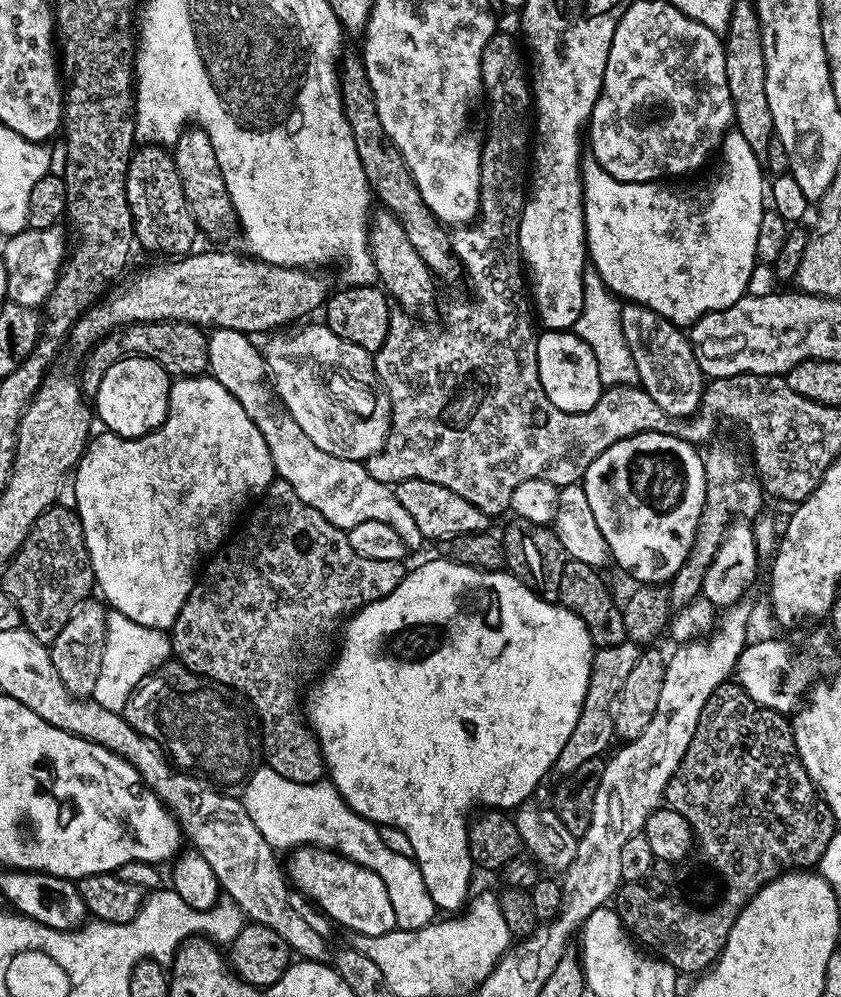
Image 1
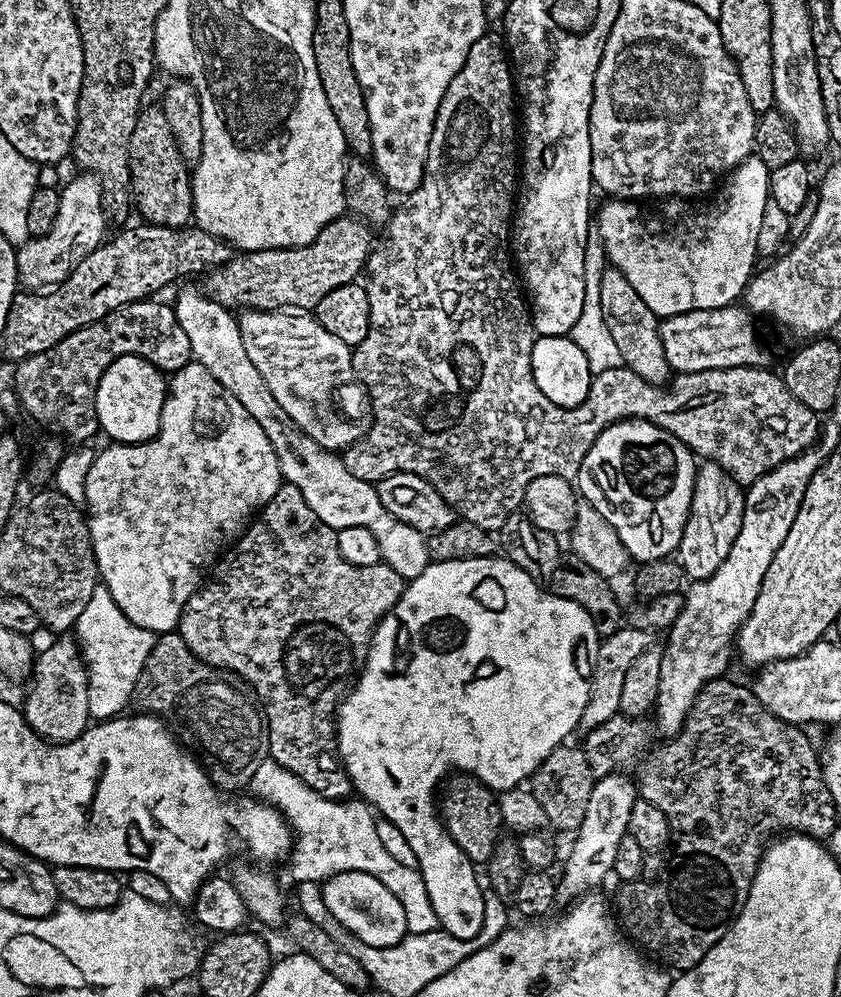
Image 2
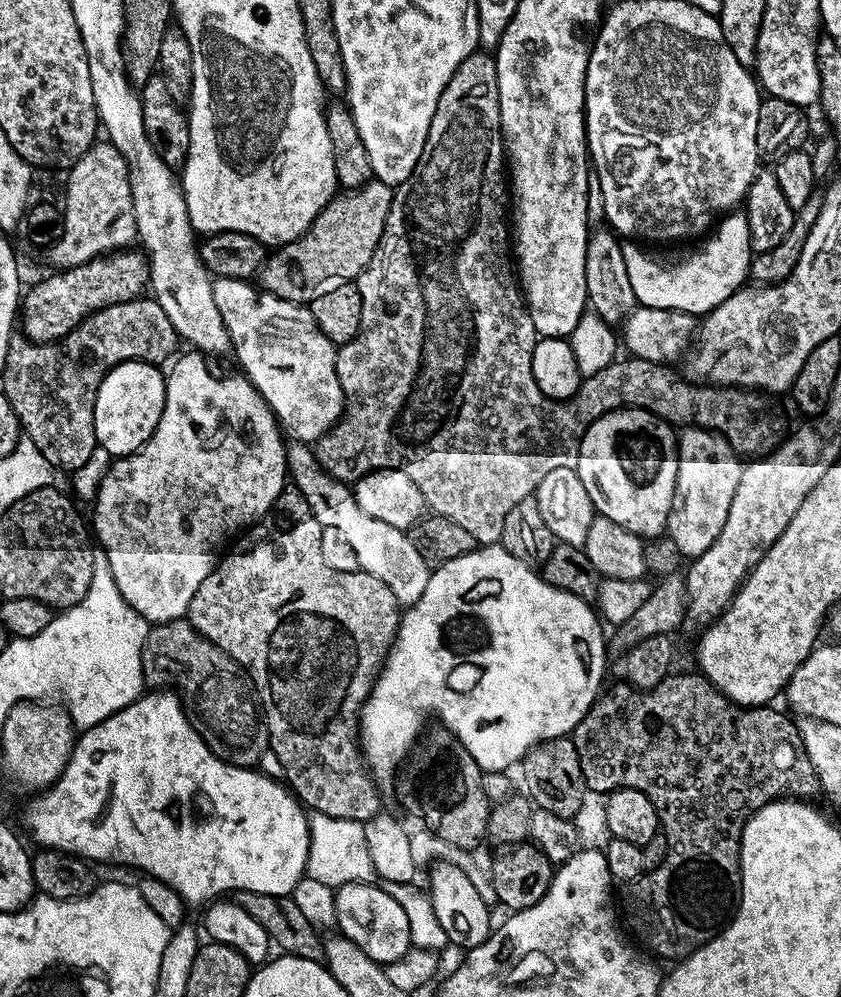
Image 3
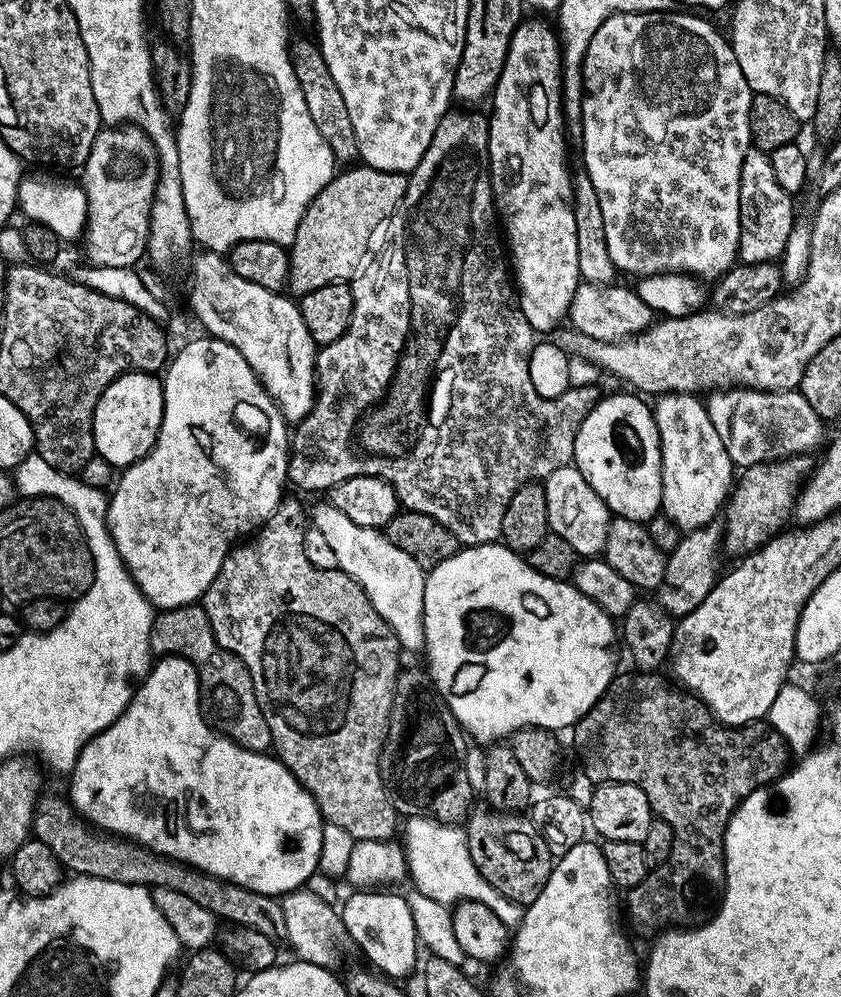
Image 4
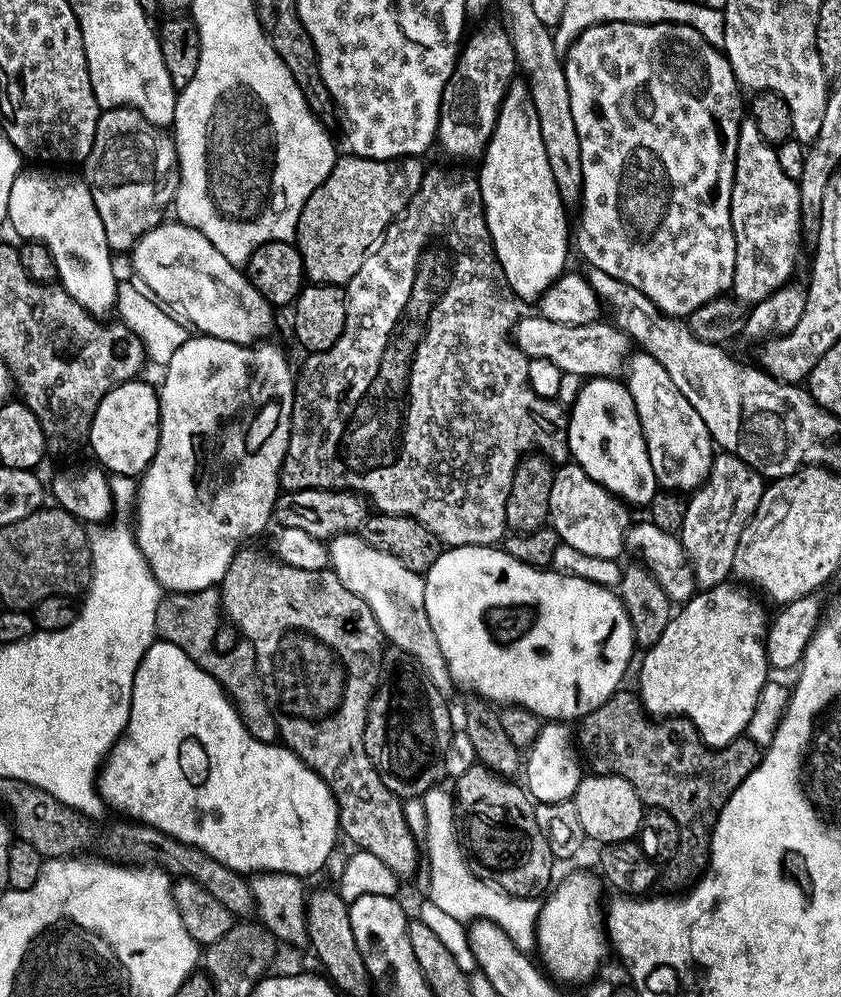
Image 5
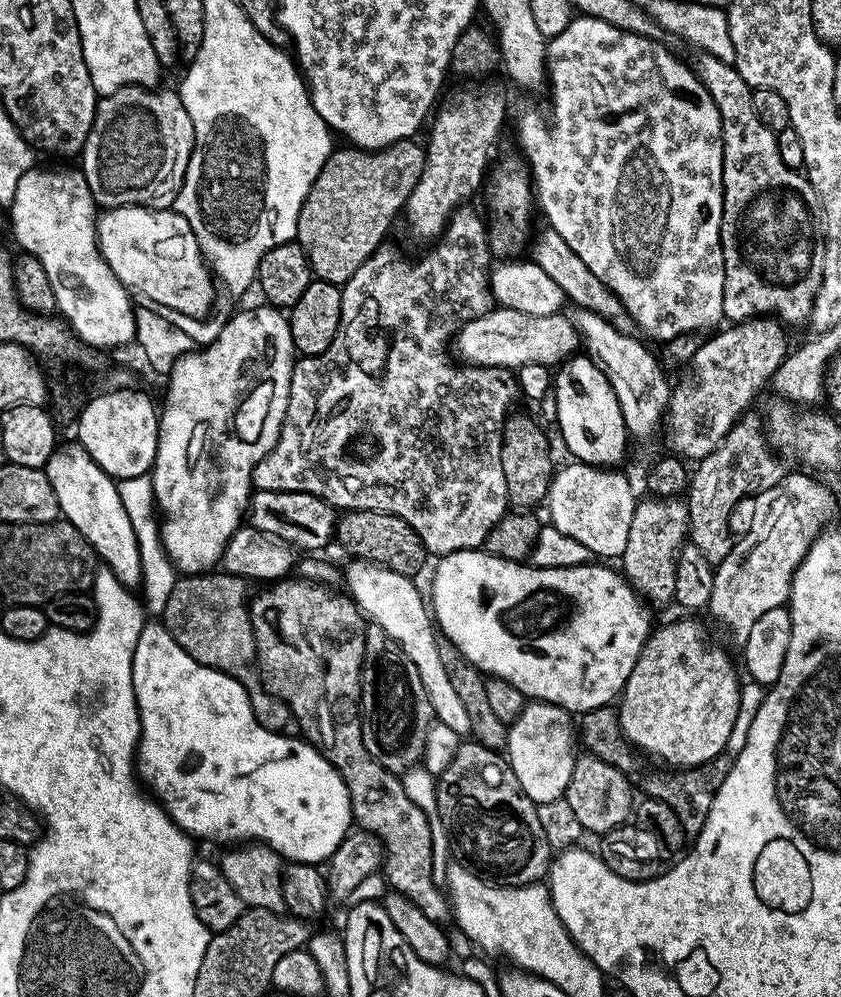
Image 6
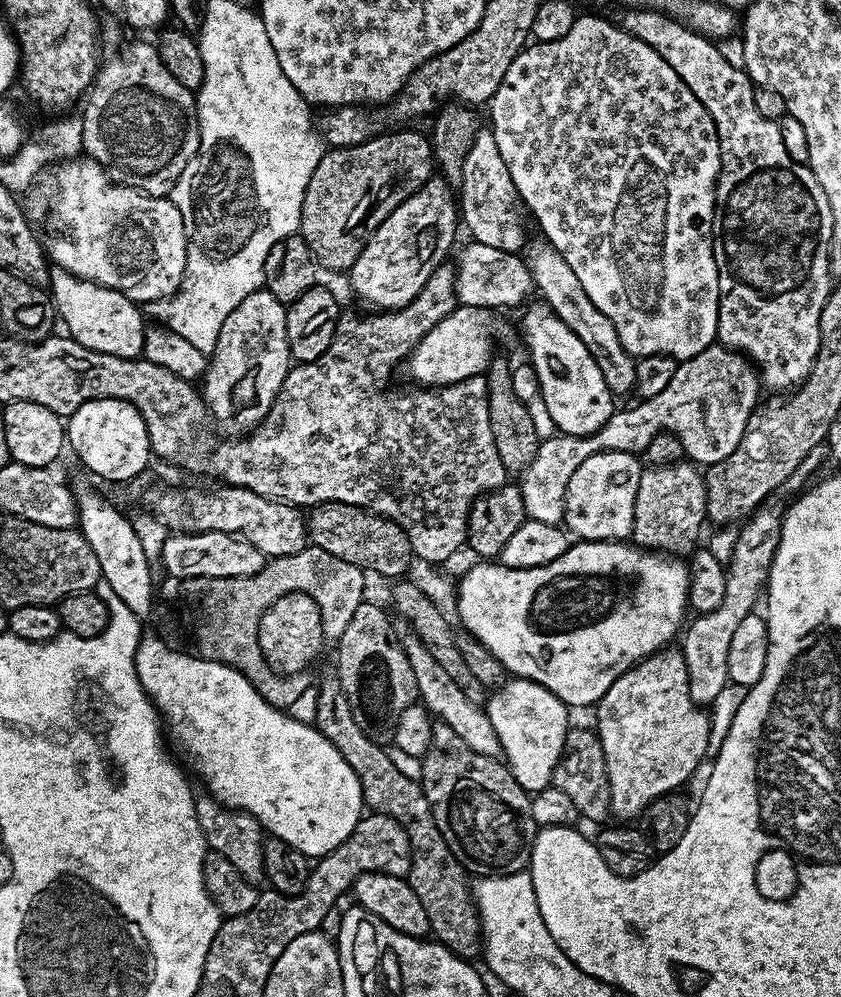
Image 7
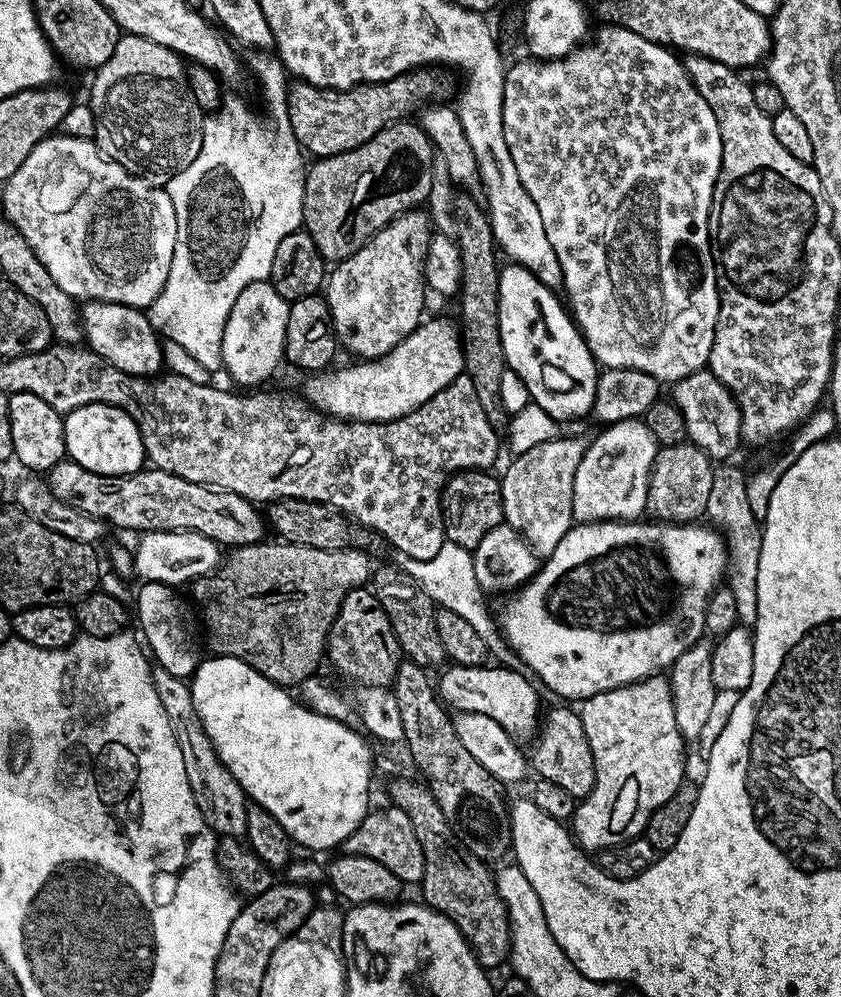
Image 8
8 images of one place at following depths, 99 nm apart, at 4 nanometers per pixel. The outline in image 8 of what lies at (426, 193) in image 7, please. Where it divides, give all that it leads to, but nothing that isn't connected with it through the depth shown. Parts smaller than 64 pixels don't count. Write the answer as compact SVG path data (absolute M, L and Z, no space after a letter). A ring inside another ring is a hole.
M413 210L410 212L403 212L400 216L395 216L382 230L378 230L374 233L373 236L350 258L339 261L339 263L333 267L336 268L333 272L331 269L330 275L326 280L326 299L328 301L328 309L332 315L332 326L336 329L336 339L339 347L343 349L343 351L345 348L346 351L353 352L353 354L356 355L356 358L359 358L361 361L376 361L381 356L394 350L403 339L407 338L415 328L419 327L422 323L422 317L424 316L422 315L424 312L424 292L426 293L424 259L428 253L428 244L432 241L433 235L434 225L427 211Z

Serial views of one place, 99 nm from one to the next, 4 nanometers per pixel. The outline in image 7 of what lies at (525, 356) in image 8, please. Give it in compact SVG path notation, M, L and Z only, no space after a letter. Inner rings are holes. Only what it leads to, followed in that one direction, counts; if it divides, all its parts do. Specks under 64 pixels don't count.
M543 302L529 303L524 312L524 336L528 339L530 363L540 383L540 395L554 418L557 433L588 436L612 416L614 393L606 386L598 362L586 350L582 338L570 330Z

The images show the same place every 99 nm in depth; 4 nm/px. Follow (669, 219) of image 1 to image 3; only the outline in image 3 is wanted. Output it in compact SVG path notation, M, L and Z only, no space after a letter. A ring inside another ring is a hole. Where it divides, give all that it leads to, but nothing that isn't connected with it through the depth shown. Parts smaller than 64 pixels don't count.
M740 210L727 213L711 229L708 238L701 248L684 252L672 261L659 260L643 252L636 245L639 243L625 243L623 249L628 286L635 303L646 308L669 308L679 312L707 314L745 287L747 280L744 279L750 276L749 268L754 257L747 215Z

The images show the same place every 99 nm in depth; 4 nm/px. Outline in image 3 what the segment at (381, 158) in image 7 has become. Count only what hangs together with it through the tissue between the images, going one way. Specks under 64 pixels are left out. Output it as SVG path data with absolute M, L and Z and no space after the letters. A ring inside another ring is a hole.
M373 178L361 188L353 188L337 195L320 211L318 218L314 218L312 227L307 228L297 240L279 245L269 255L260 270L259 287L283 300L308 306L314 298L330 294L330 290L338 290L338 286L343 284L353 283L372 261L376 247L380 245L380 240L384 236L384 223L390 214L393 191L393 185L383 184L382 181Z

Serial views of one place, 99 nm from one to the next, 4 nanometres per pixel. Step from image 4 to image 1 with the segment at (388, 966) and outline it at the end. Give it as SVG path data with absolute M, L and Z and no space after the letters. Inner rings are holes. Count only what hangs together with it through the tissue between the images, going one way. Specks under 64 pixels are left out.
M303 846L293 856L286 862L286 876L291 887L295 891L297 888L304 898L315 904L329 921L337 925L340 923L348 932L361 932L367 936L386 934L396 927L390 894L386 894L386 886L382 886L382 878L378 878L378 874L338 855L330 848Z

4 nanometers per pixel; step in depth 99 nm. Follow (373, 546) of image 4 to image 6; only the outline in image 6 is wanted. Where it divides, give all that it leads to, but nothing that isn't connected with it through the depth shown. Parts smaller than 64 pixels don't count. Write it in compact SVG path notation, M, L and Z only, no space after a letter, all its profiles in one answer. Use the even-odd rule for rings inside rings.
M353 559L351 563L348 572L346 568L347 595L355 600L357 608L365 617L382 630L386 630L386 634L390 634L390 638L398 642L406 658L414 662L418 678L422 678L422 686L426 686L433 717L459 734L470 733L470 717L466 715L466 706L462 706L458 694L454 691L454 685L450 683L450 674L446 674L446 669L442 667L434 617L426 607L425 597L415 588L412 577L398 574L381 564L372 564L369 560Z

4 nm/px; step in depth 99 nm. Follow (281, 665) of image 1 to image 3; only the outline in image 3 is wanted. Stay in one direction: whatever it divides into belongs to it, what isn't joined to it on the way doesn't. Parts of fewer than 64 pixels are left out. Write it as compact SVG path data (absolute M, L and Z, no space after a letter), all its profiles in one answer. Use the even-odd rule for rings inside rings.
M295 486L285 487L266 515L231 548L232 552L225 556L223 553L202 586L198 586L186 619L198 634L230 654L255 684L262 715L268 723L269 749L278 756L287 787L305 809L330 814L330 818L361 822L374 818L382 811L381 789L372 779L360 750L359 714L396 640L402 605L382 578L363 570L343 572L326 566L326 558L322 558L322 526L314 510L310 510L310 502Z

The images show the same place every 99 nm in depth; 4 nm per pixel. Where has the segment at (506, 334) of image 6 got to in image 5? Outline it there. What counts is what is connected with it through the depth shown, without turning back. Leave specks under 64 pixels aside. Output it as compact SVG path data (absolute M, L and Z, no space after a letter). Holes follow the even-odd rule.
M539 314L524 315L517 321L512 336L517 348L529 359L546 358L569 377L592 379L619 375L622 361L629 355L630 339L613 323L595 320L586 324L554 322ZM629 346L629 348L628 348ZM625 355L625 356L624 356ZM624 356L624 357L623 357ZM620 359L621 364L620 364ZM572 375L572 376L571 376Z

